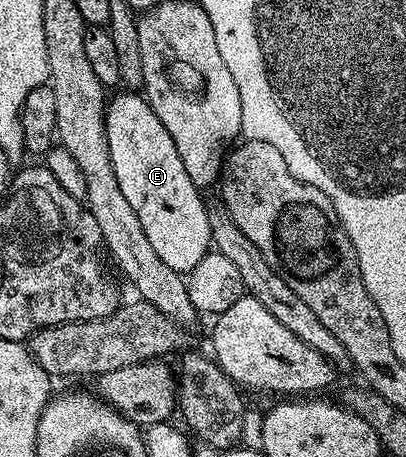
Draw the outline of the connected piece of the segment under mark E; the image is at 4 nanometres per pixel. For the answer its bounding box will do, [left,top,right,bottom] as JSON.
[106,92,212,275]

